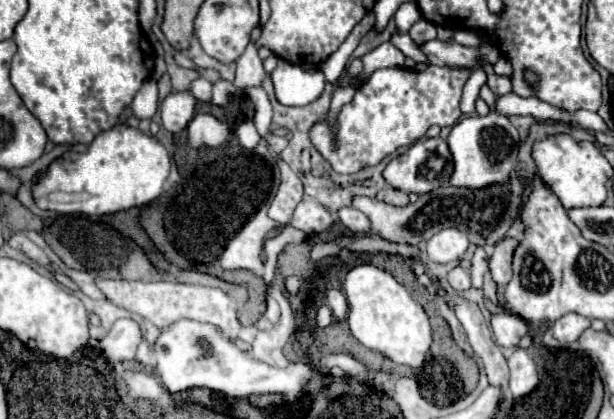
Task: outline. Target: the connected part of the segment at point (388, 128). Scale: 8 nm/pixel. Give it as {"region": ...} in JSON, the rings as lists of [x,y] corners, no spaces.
{"region":[[[428,65],[426,71],[414,73],[404,67],[388,67],[388,69],[376,69],[368,79],[360,83],[356,89],[356,95],[350,103],[346,103],[336,121],[336,151],[332,151],[332,131],[328,125],[328,119],[318,119],[310,127],[310,141],[318,149],[318,153],[332,165],[336,173],[356,173],[366,165],[380,163],[386,155],[394,153],[398,147],[412,145],[418,139],[426,135],[426,131],[432,125],[448,127],[458,121],[458,103],[462,97],[462,87],[470,77],[470,69],[448,69],[448,67],[436,67]]]}

